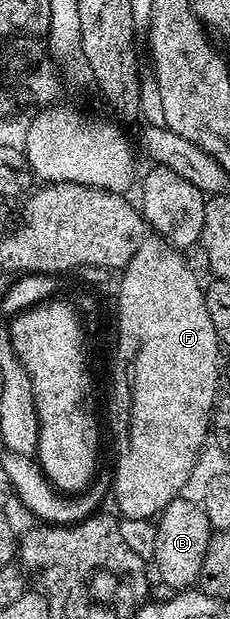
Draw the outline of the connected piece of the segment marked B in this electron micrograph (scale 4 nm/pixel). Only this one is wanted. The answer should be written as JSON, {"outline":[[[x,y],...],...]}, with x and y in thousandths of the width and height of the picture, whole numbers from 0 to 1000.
{"outline":[[[813,801],[761,805],[691,830],[678,843],[678,877],[670,879],[674,932],[739,943],[770,956],[848,948],[870,937],[878,905],[896,905],[896,885],[930,858],[865,809],[830,811]]]}

